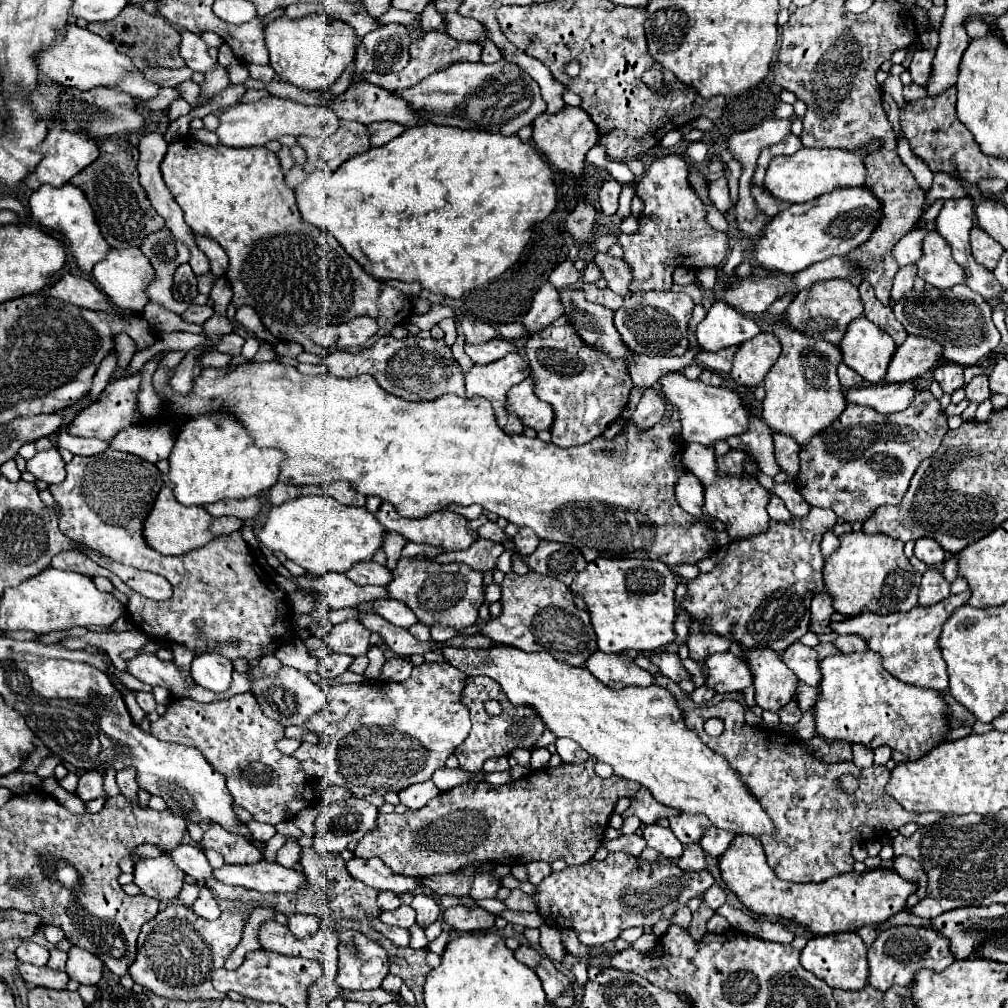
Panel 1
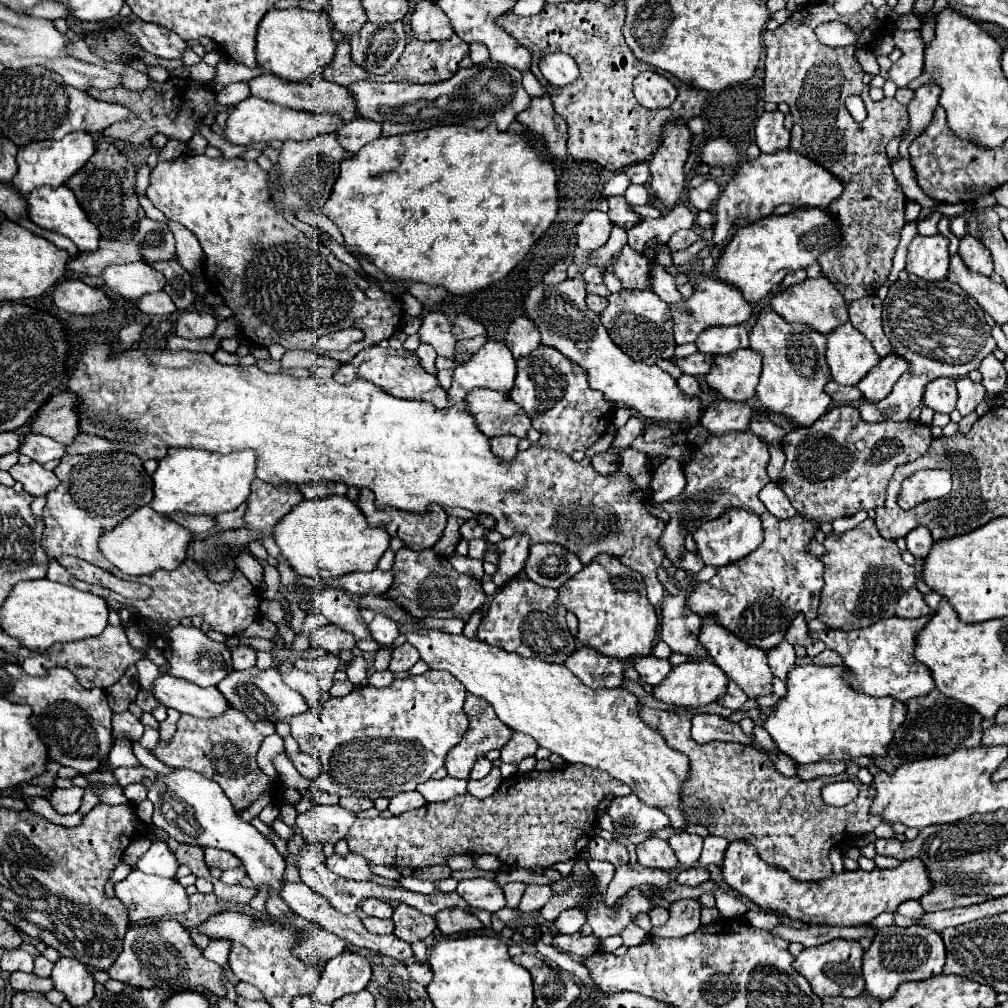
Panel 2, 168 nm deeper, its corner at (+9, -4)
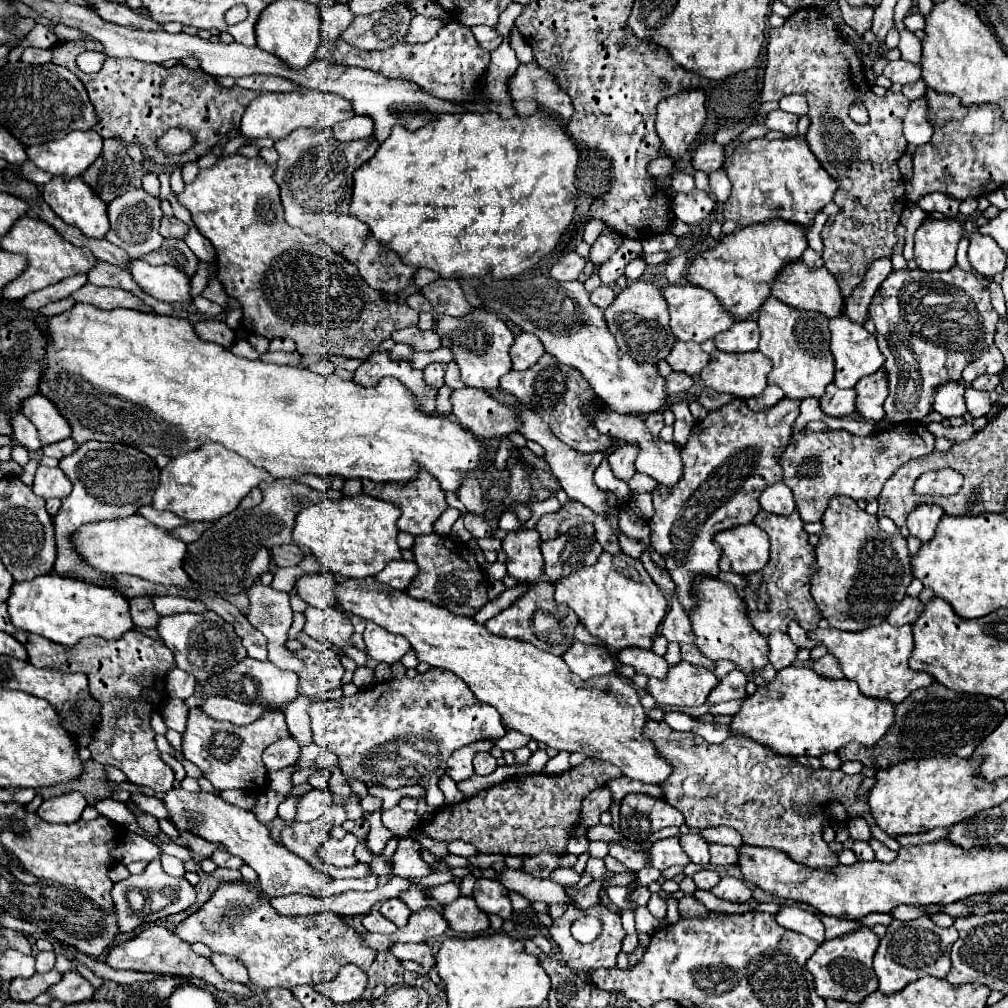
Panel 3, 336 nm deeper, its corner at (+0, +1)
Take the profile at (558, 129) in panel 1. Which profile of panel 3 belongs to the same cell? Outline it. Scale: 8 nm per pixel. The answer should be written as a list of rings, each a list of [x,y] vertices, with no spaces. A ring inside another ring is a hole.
[[[520,64],[518,72],[510,80],[510,96],[516,100],[534,98],[542,108],[556,112],[566,124],[574,116],[570,96],[560,90],[560,86],[554,82],[554,76],[536,64]]]

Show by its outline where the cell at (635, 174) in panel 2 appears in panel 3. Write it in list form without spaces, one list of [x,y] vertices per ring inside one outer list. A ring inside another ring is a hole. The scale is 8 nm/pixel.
[[[658,156],[658,158],[654,158],[650,164],[648,164],[648,172],[652,174],[652,176],[668,176],[668,174],[672,174],[672,170],[674,170],[674,162],[668,158],[668,156]]]

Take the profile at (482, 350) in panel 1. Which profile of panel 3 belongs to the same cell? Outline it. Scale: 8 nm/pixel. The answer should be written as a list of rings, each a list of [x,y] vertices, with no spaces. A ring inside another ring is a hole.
[[[418,326],[398,330],[398,332],[392,334],[392,338],[394,338],[396,342],[412,344],[416,350],[422,350],[422,352],[436,350],[436,348],[442,346],[442,338],[438,336],[438,332],[434,332],[434,330],[420,330]]]

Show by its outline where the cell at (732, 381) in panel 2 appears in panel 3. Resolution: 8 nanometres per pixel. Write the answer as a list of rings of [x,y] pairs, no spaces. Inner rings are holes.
[[[714,350],[710,354],[710,364],[702,370],[700,376],[706,388],[748,400],[764,392],[770,368],[770,358],[758,350],[746,354],[728,354]]]

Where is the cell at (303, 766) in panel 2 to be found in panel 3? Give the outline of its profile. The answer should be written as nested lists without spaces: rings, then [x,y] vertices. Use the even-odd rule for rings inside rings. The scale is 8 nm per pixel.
[[[318,768],[308,778],[308,782],[312,784],[312,788],[318,788],[318,790],[328,788],[328,780],[330,780],[330,770],[328,768]]]

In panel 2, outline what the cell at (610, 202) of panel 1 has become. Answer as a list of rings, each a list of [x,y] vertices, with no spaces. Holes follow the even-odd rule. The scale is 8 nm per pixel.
[[[589,211],[583,221],[577,225],[577,245],[585,251],[595,251],[603,247],[611,235],[613,223],[609,221],[607,213]]]

